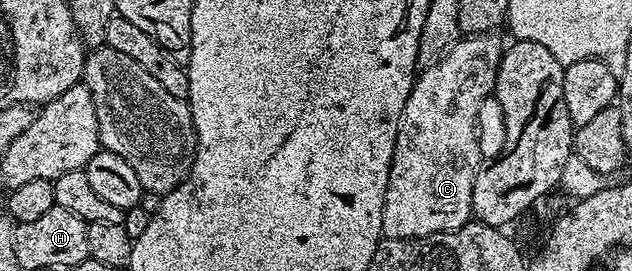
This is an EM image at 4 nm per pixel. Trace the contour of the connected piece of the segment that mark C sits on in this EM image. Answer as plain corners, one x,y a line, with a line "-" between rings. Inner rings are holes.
484,32
478,36
466,35
464,38
458,38
456,42
449,47
448,52
437,60
429,68
424,69
414,79
413,89
407,98
407,106
403,106
401,111
401,121
399,122
399,130
395,138
395,154
391,162
391,174
387,182
387,194
383,202
383,226
381,227
381,235
387,240
414,240
420,236
430,236
431,234
439,234
440,232
450,232
451,230
459,230
465,224
470,223
473,216
473,183
477,177
477,169
482,167
481,160
481,144
477,141
477,119
481,116
481,107
485,104
485,99
494,95
497,86
497,71
499,70
499,62
501,61
501,53
503,51
503,43
501,44
500,35
497,32

